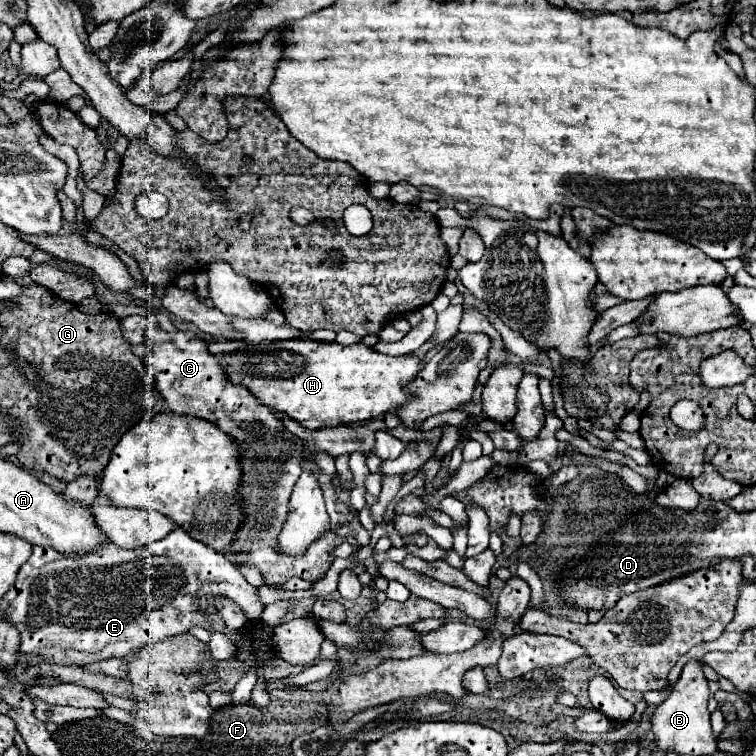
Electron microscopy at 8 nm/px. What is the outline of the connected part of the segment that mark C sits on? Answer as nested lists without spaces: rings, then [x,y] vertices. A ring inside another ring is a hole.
[[[150,328],[146,336],[150,354],[143,357],[143,362],[154,368],[156,388],[164,396],[168,408],[174,414],[196,416],[216,424],[238,444],[238,464],[242,470],[238,484],[242,524],[236,530],[234,542],[226,550],[228,558],[236,566],[258,568],[266,586],[274,590],[280,590],[280,586],[292,576],[308,582],[322,580],[334,560],[332,550],[346,542],[344,536],[338,536],[334,530],[326,530],[308,546],[302,556],[286,556],[278,550],[278,532],[284,528],[288,518],[292,486],[302,472],[302,452],[306,448],[304,440],[288,432],[276,414],[258,402],[252,392],[248,392],[248,388],[230,384],[222,366],[216,362],[214,354],[208,352],[206,342],[198,334],[190,330],[168,334],[162,328]]]

